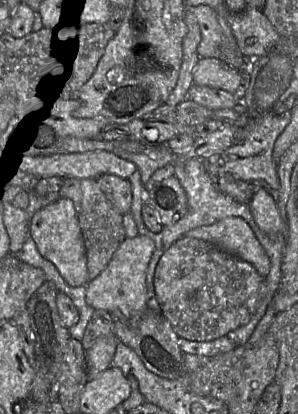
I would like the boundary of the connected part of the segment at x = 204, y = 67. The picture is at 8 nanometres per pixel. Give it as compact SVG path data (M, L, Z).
M201 58L193 72L193 83L233 94L242 81L242 72L217 58Z

